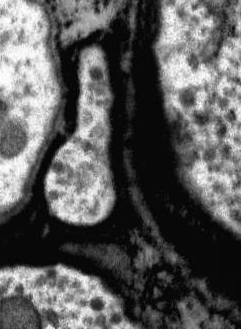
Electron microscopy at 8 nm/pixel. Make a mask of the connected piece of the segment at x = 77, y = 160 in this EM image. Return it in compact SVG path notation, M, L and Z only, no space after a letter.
M87 43L79 51L77 59L77 99L75 99L75 127L71 135L57 145L57 149L51 153L49 163L45 167L45 173L41 177L41 191L47 205L47 213L53 219L59 219L59 223L69 227L97 227L103 221L109 219L117 205L117 185L115 185L115 173L111 165L111 139L113 139L113 111L115 93L111 83L111 69L109 69L109 55L99 43Z

